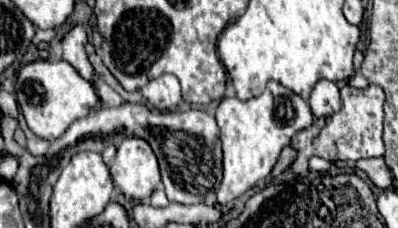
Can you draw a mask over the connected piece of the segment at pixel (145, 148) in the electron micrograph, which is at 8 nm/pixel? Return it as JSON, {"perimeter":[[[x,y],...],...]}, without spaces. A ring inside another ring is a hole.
{"perimeter":[[[125,138],[121,142],[121,146],[117,148],[115,162],[109,166],[109,172],[111,172],[113,184],[119,188],[119,192],[127,200],[137,200],[137,202],[147,200],[151,196],[151,192],[157,188],[159,180],[161,180],[157,158],[155,158],[151,146],[141,138]]]}

